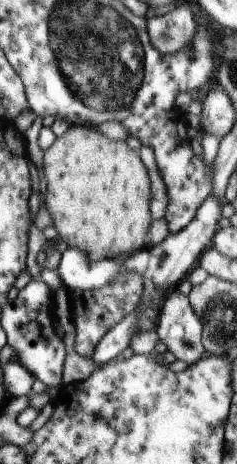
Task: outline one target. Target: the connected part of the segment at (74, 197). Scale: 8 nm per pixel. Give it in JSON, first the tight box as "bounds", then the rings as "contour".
{"bounds":[43,125,153,259],"contour":[[[73,125],[65,136],[56,137],[52,147],[44,152],[43,169],[47,184],[44,204],[53,220],[51,234],[87,255],[105,250],[109,259],[125,258],[148,248],[153,222],[149,210],[151,182],[137,149],[130,148],[125,141],[100,134],[94,127]]]}

